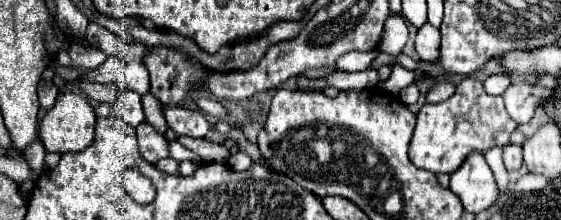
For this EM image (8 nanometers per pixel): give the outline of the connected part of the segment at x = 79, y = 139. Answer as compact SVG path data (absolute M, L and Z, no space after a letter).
M73 91L59 93L57 103L53 109L45 113L45 117L39 123L39 141L45 145L51 153L69 153L69 151L81 151L93 143L95 137L95 111L89 105L89 101Z

